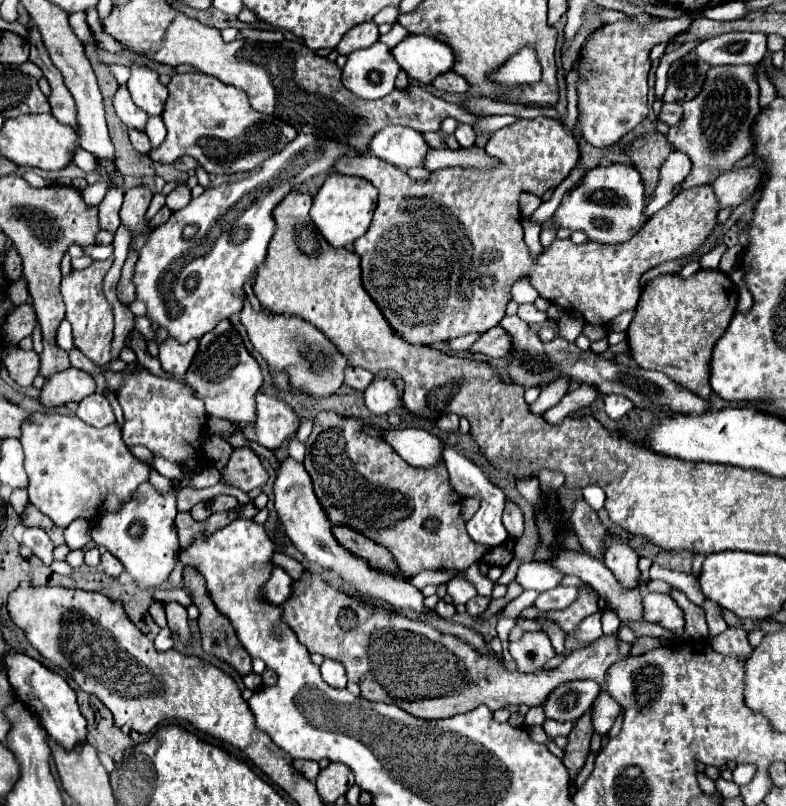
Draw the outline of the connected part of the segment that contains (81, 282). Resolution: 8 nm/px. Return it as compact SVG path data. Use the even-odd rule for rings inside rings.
M113 258L103 262L93 262L85 270L73 270L61 282L61 294L67 304L67 320L73 326L73 344L97 366L111 362L111 340L113 340L113 312L111 304L105 300L101 282L105 272L111 268Z

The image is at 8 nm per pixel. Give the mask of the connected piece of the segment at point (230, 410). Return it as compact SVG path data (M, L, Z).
M229 320L219 322L211 332L199 340L195 360L191 362L185 382L205 400L209 416L231 420L239 426L245 426L255 420L255 394L263 384L263 376L255 358L247 352L239 332Z

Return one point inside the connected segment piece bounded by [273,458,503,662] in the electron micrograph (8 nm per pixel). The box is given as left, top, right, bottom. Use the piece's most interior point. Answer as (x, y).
(306, 525)

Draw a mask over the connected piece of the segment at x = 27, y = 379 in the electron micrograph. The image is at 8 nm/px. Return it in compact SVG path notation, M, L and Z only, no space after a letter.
M9 346L3 352L3 362L11 378L21 386L31 386L33 378L39 374L39 356L35 350L25 352L17 346Z

